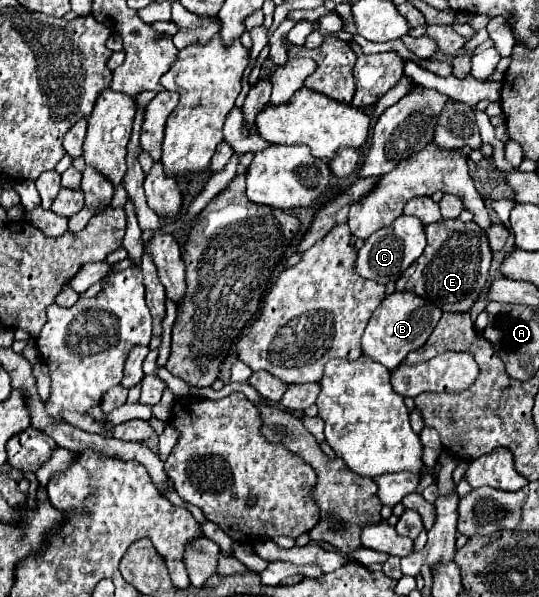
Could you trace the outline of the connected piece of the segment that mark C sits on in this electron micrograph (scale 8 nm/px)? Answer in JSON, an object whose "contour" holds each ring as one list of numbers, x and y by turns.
{"contour":[[402,215,392,225,376,231,370,239,364,241,362,249,358,249,358,261,356,261,358,275,384,285,396,283,400,275,422,255,424,247,426,247,426,237,424,237,422,221,418,217]]}

